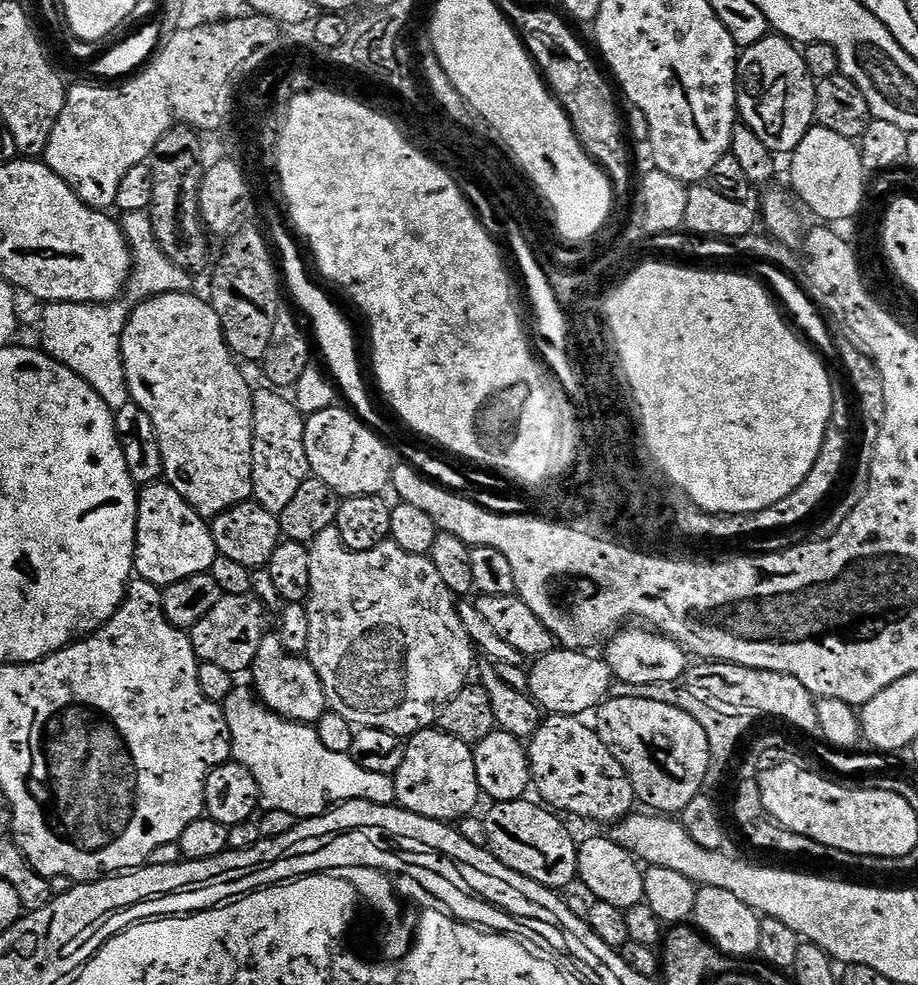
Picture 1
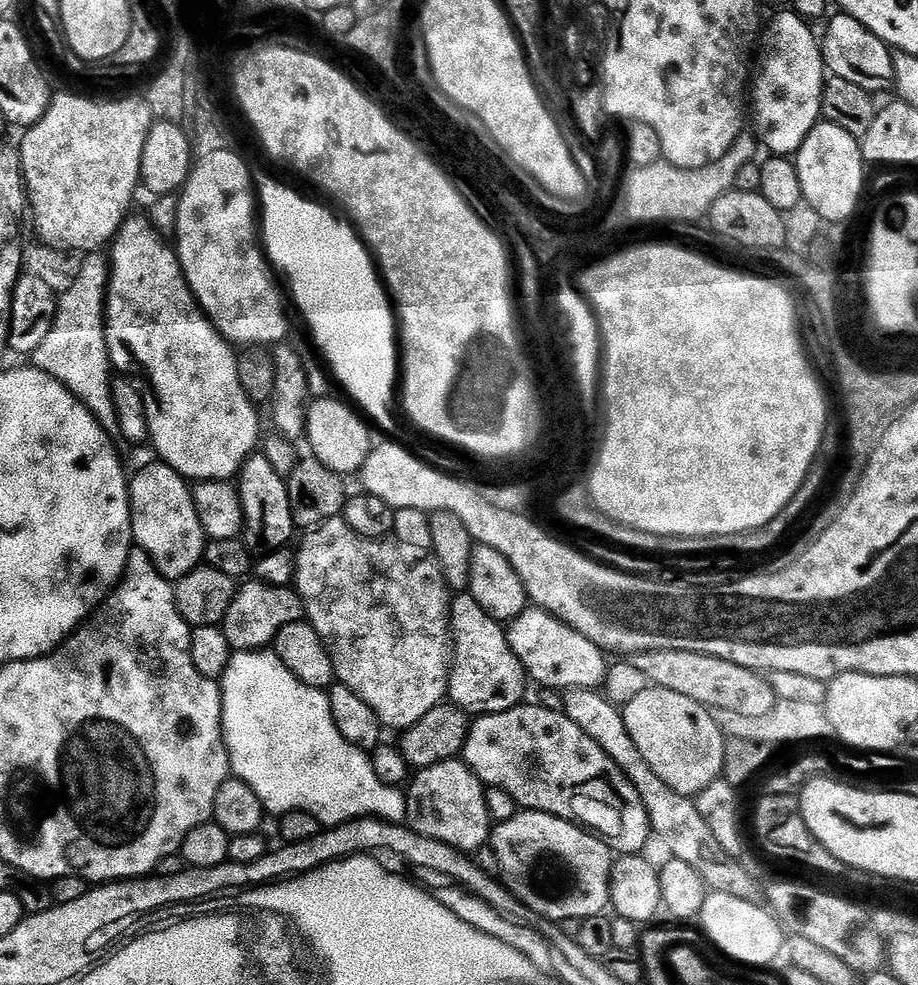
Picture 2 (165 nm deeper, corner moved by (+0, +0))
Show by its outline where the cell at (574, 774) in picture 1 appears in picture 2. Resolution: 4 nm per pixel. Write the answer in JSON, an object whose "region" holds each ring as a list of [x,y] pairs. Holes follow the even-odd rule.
{"region":[[[522,702],[517,708],[511,708],[502,714],[475,717],[475,719],[471,721],[468,729],[468,741],[462,753],[464,763],[467,764],[468,767],[471,768],[472,773],[480,779],[481,784],[488,788],[501,788],[506,794],[510,794],[510,798],[514,798],[517,809],[530,812],[545,812],[546,814],[557,816],[563,820],[573,821],[591,830],[595,835],[607,840],[613,853],[623,854],[625,856],[635,856],[643,853],[648,840],[654,836],[654,833],[646,806],[642,802],[638,790],[634,790],[630,778],[626,778],[624,771],[611,760],[606,754],[606,750],[602,750],[602,746],[600,746],[594,738],[588,737],[563,711],[557,710],[557,712],[555,712],[552,708],[543,708],[540,704],[528,703],[529,702]]]}

